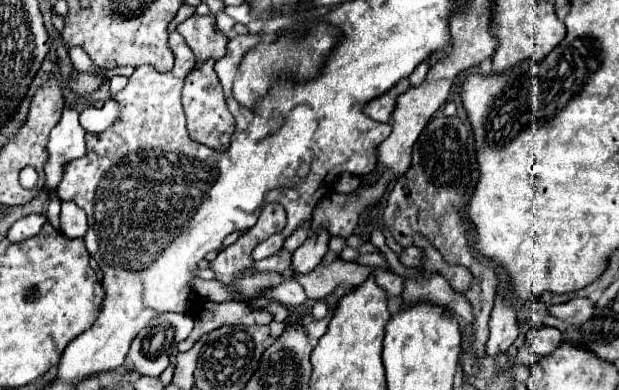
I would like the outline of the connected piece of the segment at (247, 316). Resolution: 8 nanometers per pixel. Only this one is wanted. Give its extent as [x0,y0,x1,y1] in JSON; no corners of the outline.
[178,302,274,352]

